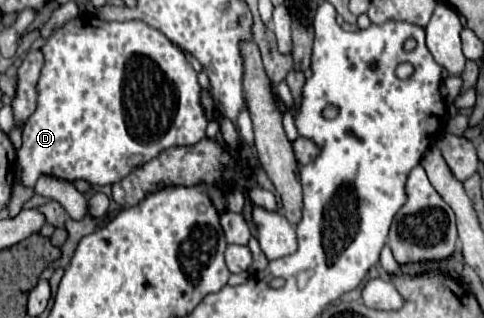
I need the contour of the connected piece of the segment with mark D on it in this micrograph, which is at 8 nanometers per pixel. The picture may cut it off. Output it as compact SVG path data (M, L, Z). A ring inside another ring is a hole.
M97 16L73 18L73 20L65 22L61 28L55 28L51 32L51 36L41 46L41 52L43 52L45 62L43 62L41 76L39 76L39 82L37 82L37 108L23 126L23 132L21 132L23 142L21 142L21 148L17 150L17 168L21 170L23 186L33 188L37 178L43 176L43 174L57 176L57 178L63 178L63 180L69 180L69 182L87 180L93 186L113 184L113 182L119 182L121 178L125 178L137 166L143 166L145 162L153 160L159 152L163 152L171 146L191 146L191 144L197 144L199 140L205 138L207 120L205 120L205 114L203 114L201 102L199 102L201 100L201 86L197 82L197 72L189 66L187 58L181 54L179 48L175 48L159 30L147 26L145 22L139 22L139 20L99 22Z

